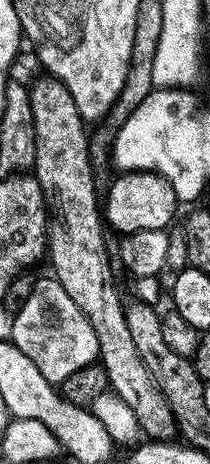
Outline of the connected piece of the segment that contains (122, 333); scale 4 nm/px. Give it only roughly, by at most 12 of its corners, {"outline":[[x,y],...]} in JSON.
{"outline":[[29,85],[32,175],[53,279],[96,330],[109,391],[141,435],[174,415],[132,342],[102,233],[87,121]]}

